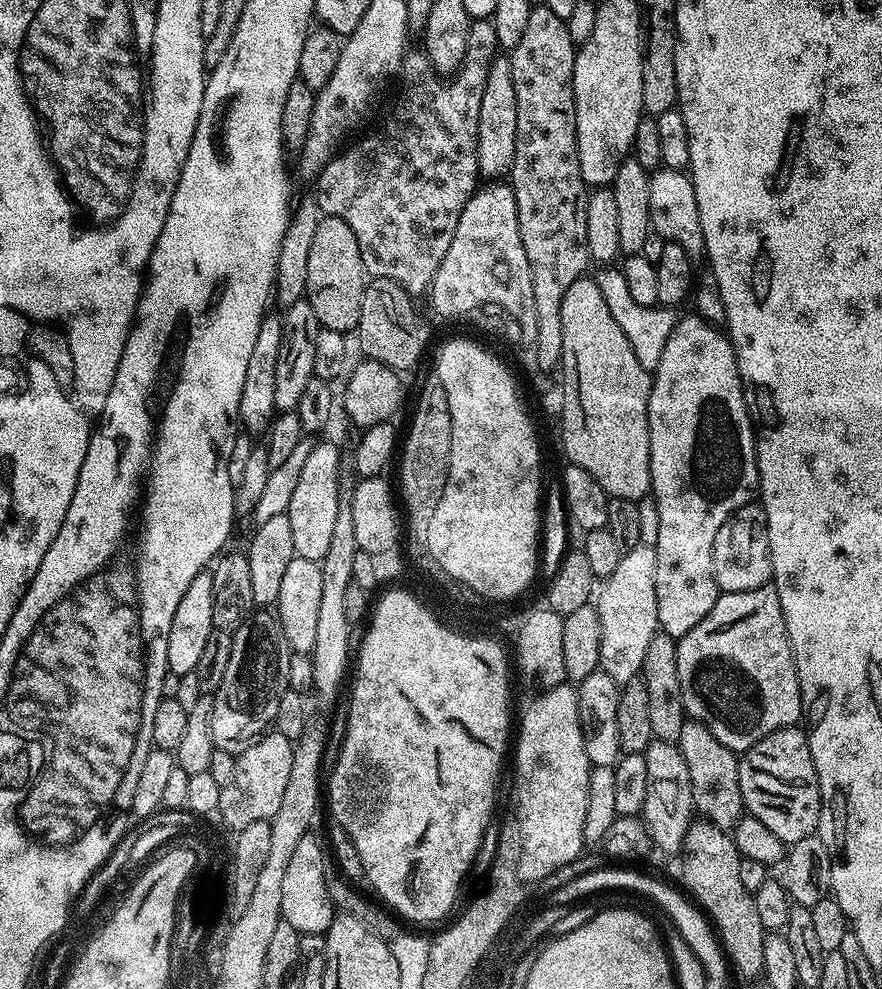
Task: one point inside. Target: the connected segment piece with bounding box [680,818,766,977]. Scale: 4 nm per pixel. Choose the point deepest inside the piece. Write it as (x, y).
(710, 860)

